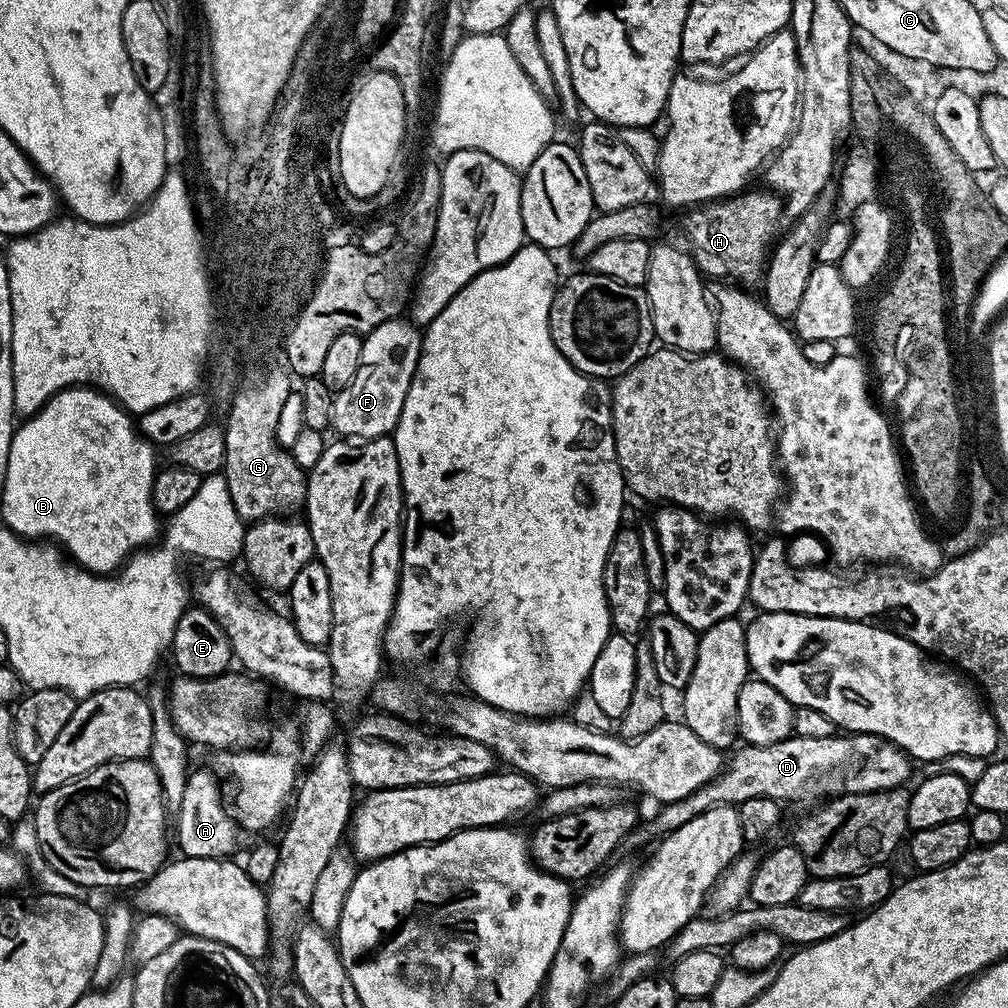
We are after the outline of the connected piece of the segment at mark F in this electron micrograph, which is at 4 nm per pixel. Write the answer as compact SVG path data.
M408 318L382 322L382 326L363 337L362 362L358 374L354 374L354 382L332 397L331 431L340 435L337 437L363 442L395 433L418 366L421 339L421 329Z

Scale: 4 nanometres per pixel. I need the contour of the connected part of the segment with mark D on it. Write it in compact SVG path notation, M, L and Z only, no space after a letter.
M793 734L782 742L774 742L774 746L749 744L737 747L732 754L732 761L729 764L727 761L726 767L716 779L678 802L663 805L656 820L650 821L645 828L640 826L633 830L628 835L627 847L640 848L647 840L655 841L669 836L674 830L686 826L690 818L711 808L738 806L750 798L774 798L787 802L819 780L822 787L840 787L845 793L881 792L887 788L907 785L908 775L912 772L907 752L889 740L883 740L881 736L863 734L837 734L821 740Z

